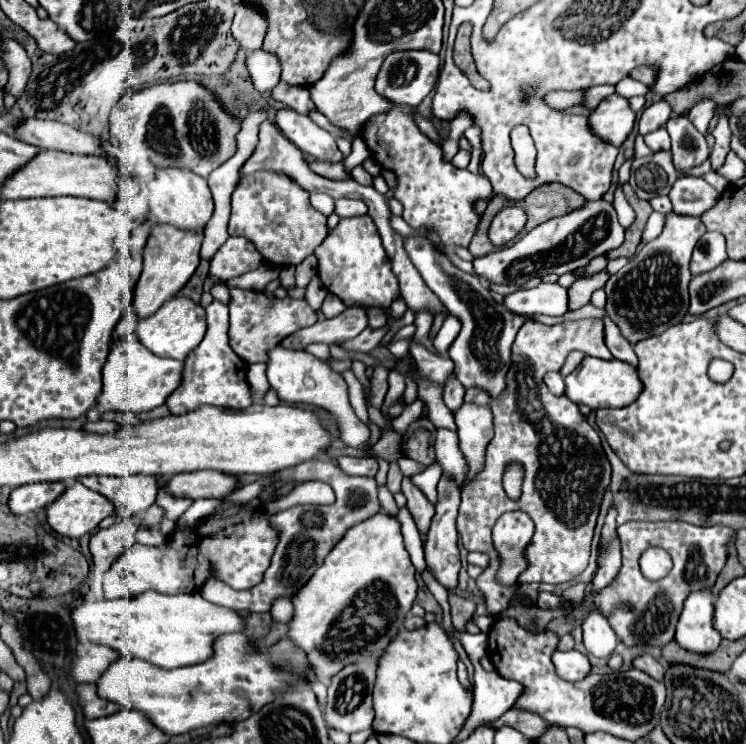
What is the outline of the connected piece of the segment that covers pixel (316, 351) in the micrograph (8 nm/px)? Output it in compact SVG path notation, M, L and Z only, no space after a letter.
M308 344L304 350L322 362L328 362L328 358L330 358L330 346L326 346L326 344Z

